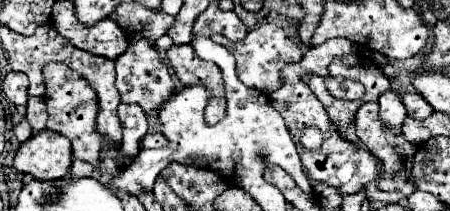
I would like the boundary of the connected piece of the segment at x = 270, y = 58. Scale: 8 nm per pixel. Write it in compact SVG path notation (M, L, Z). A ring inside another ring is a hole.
M260 24L251 33L247 33L241 41L229 41L221 34L214 34L213 41L227 47L233 53L233 57L237 61L239 79L245 85L257 87L259 91L265 91L265 93L277 91L281 87L281 69L289 63L301 61L301 57L303 57L301 47L295 41L291 41L285 35L285 31L275 24Z

